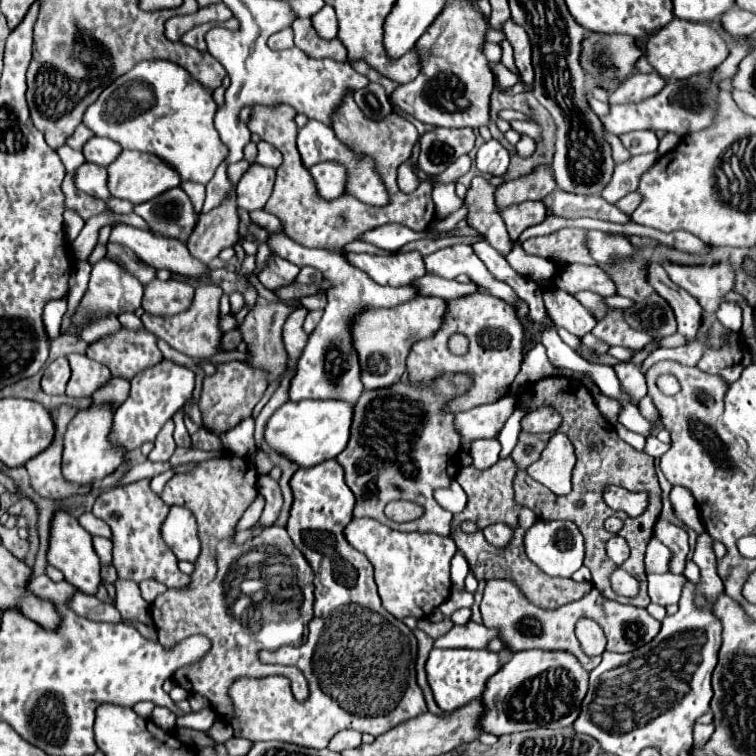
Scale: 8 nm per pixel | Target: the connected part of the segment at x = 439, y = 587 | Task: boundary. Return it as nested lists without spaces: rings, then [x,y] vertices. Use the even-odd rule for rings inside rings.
[[[353,518],[345,528],[347,542],[365,554],[375,568],[375,582],[383,608],[395,618],[427,618],[451,592],[449,568],[457,552],[449,536],[425,532],[397,532],[371,518]]]

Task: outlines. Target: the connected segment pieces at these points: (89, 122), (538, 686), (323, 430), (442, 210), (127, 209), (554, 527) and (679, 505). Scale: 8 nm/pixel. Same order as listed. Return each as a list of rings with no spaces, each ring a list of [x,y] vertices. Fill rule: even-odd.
[[[147,60],[111,82],[87,108],[83,124],[95,136],[111,138],[127,150],[155,154],[173,166],[181,182],[205,186],[227,156],[227,148],[213,126],[215,112],[211,90],[193,80],[187,70],[167,60]]]
[[[523,650],[511,656],[497,674],[487,680],[481,694],[483,714],[479,730],[495,736],[533,730],[533,728],[565,728],[575,722],[581,710],[581,700],[587,692],[589,674],[581,668],[575,656],[567,652]],[[551,672],[551,682],[549,682]]]
[[[303,400],[285,402],[267,420],[265,442],[277,454],[285,456],[299,468],[317,466],[343,452],[349,440],[349,428],[353,418],[353,404],[341,400]]]
[[[435,184],[433,188],[433,202],[437,216],[451,216],[463,206],[463,200],[455,194],[455,184]]]
[[[109,198],[107,200],[107,206],[117,212],[117,214],[131,214],[133,212],[133,204],[131,202],[125,202],[125,200],[117,200],[117,198]]]
[[[537,520],[531,530],[527,530],[527,536],[523,538],[525,544],[525,554],[539,570],[543,570],[549,576],[561,576],[569,578],[573,572],[577,572],[583,566],[583,536],[579,528],[573,522],[567,520]]]
[[[673,486],[669,500],[671,500],[671,506],[677,518],[684,522],[688,528],[695,530],[698,534],[705,531],[699,507],[697,507],[691,490],[687,490],[683,486]]]

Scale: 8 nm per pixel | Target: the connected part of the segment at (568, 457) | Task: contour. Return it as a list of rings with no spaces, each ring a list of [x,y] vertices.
[[[553,434],[541,458],[527,468],[527,474],[547,486],[553,494],[565,496],[571,492],[571,472],[575,466],[573,444],[565,434]]]

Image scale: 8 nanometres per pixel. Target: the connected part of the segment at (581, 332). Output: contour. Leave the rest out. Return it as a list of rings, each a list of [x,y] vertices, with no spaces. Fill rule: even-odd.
[[[549,290],[543,294],[545,298],[545,308],[555,320],[559,328],[565,328],[567,332],[575,334],[577,338],[585,336],[595,328],[597,318],[571,294],[561,292],[561,290]]]

